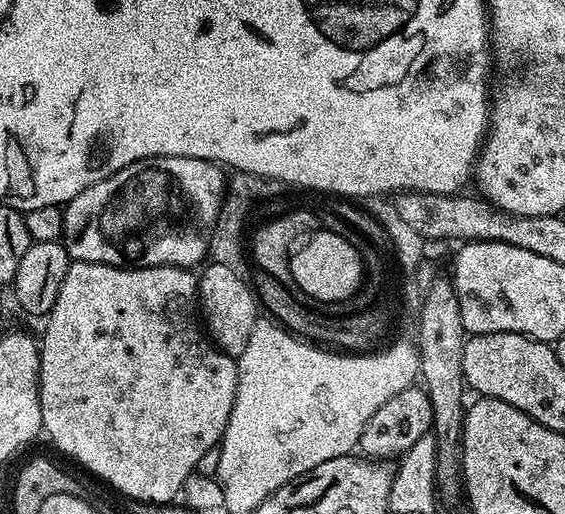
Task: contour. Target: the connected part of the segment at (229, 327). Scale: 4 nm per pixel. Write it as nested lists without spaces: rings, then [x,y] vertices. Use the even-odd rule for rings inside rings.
[[[210,263],[202,271],[198,277],[198,303],[205,332],[217,348],[237,359],[244,347],[248,347],[252,327],[260,316],[258,305],[254,302],[254,293],[246,286],[245,276],[232,271],[232,267]]]

